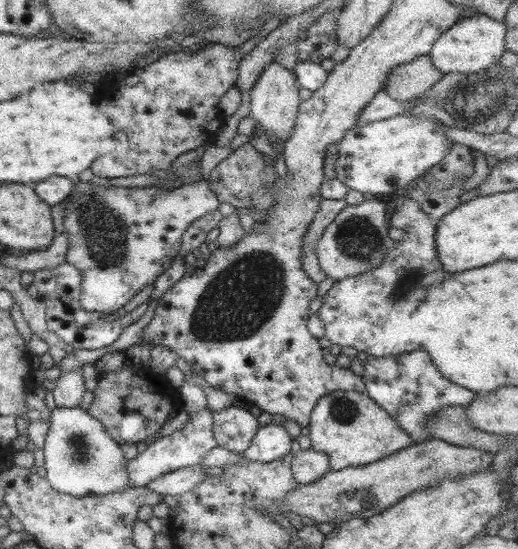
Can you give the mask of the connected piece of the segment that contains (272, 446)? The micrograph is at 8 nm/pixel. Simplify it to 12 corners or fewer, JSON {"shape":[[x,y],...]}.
{"shape":[[269,423],[256,431],[242,455],[269,463],[291,453],[284,425]]}

